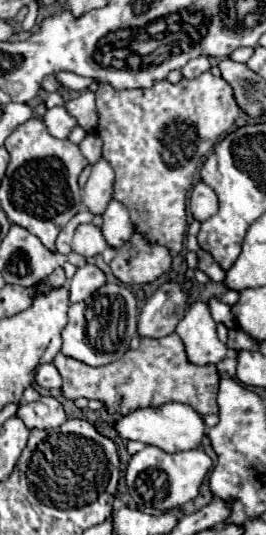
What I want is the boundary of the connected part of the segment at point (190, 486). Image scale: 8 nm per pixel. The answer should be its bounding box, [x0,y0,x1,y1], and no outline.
[127,446,211,510]

